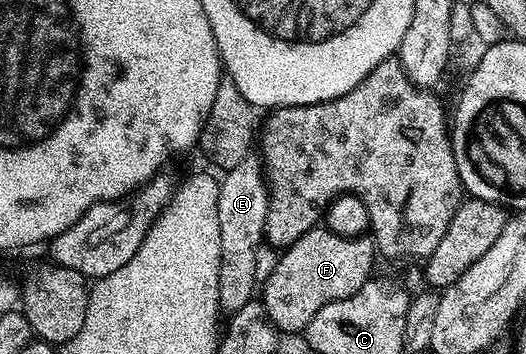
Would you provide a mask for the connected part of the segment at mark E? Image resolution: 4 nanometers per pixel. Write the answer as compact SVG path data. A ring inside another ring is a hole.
M250 153L235 168L226 170L219 184L217 223L220 224L221 232L221 271L218 272L218 295L219 308L224 314L236 313L256 294L256 254L265 241L264 225L267 217L268 190L262 160Z

